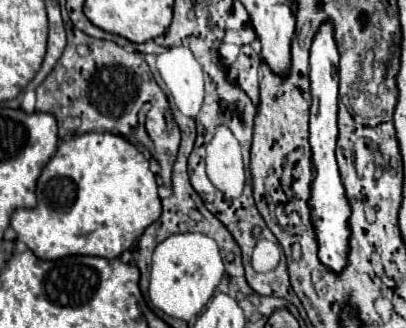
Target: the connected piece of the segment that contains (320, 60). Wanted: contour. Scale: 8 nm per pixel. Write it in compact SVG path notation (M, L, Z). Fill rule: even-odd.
M323 23L321 29L315 35L315 41L311 45L311 65L309 65L309 81L311 81L311 111L309 111L309 145L311 145L311 163L313 163L313 181L311 181L311 193L309 193L309 211L315 227L315 239L317 239L317 257L319 261L335 271L341 273L347 267L347 255L349 255L349 217L351 217L351 205L345 195L345 187L341 183L337 159L335 159L335 145L337 145L337 75L339 67L339 51L333 39L333 27L331 23Z

